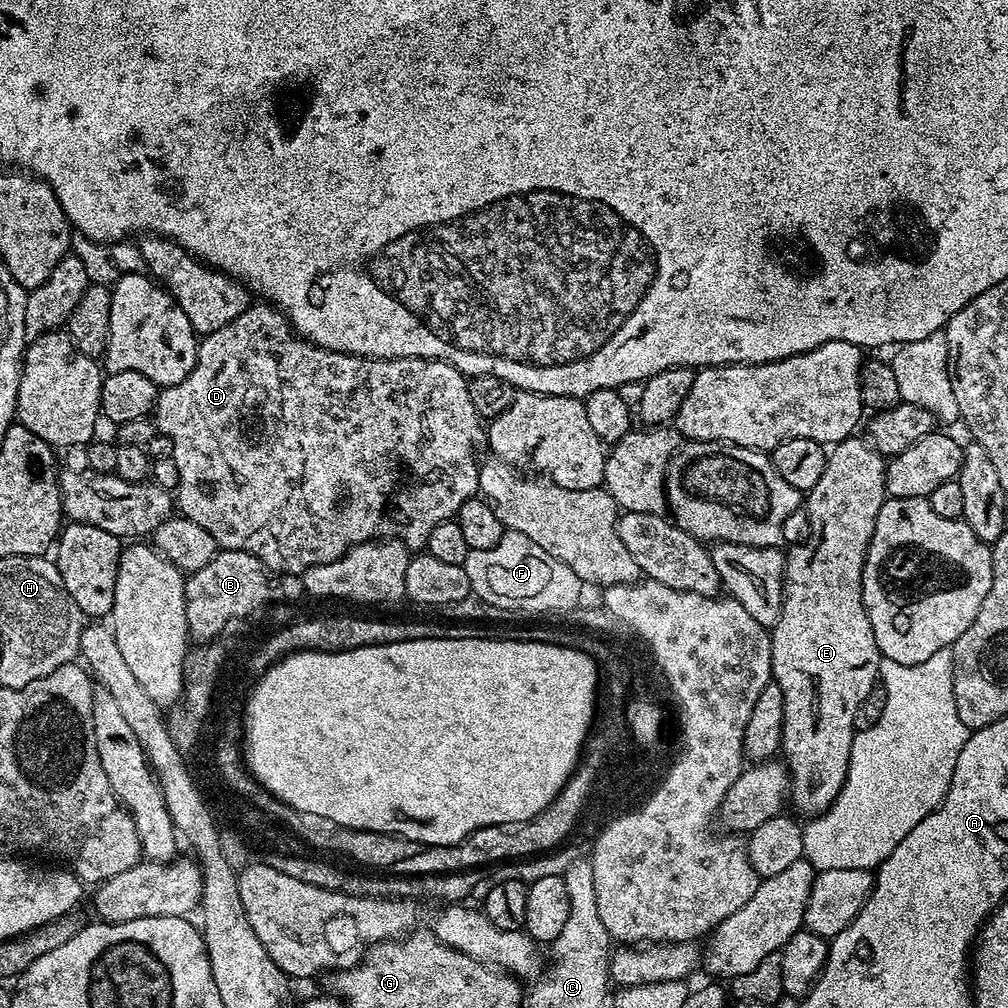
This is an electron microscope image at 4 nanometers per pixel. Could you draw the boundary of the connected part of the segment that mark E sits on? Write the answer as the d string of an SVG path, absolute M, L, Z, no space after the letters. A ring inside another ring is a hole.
M853 434L837 444L831 445L828 452L826 470L822 470L822 478L814 487L806 493L806 508L808 504L808 520L812 523L812 544L800 544L797 548L787 549L784 561L784 601L780 607L778 622L771 628L772 634L772 678L774 683L782 690L782 702L784 703L784 725L782 726L782 738L780 739L780 752L783 763L788 769L790 777L790 804L793 804L800 812L805 812L805 817L811 818L820 815L838 798L842 786L846 782L846 774L850 766L850 750L852 738L856 735L854 726L854 714L858 710L858 702L870 694L872 688L877 687L880 675L881 655L878 650L878 642L874 642L874 626L870 626L870 618L866 614L866 606L862 602L862 574L868 547L874 534L874 526L878 522L878 510L882 510L886 499L886 467L885 457L881 456L877 448L873 448L867 439Z

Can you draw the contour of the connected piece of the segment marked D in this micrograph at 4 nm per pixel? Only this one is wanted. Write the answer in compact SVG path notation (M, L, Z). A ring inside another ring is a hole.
M267 302L253 303L245 312L238 314L238 318L234 318L234 322L222 326L222 330L214 330L210 335L203 337L197 343L194 370L190 370L190 374L186 378L182 378L182 382L178 382L169 388L159 389L154 409L154 423L159 435L169 436L172 440L172 457L177 466L182 470L184 501L181 504L179 501L179 515L185 516L188 520L198 522L198 526L202 526L202 530L207 530L214 538L216 545L221 549L229 552L249 552L254 554L267 568L276 574L302 574L310 566L334 562L338 558L342 558L354 546L369 543L377 538L399 540L409 550L423 549L430 538L430 530L434 530L434 526L438 526L442 522L453 519L456 512L462 506L462 502L473 499L480 491L480 464L478 459L476 460L476 447L482 444L486 432L482 427L482 418L474 410L474 402L470 402L468 380L464 373L459 372L453 364L447 364L445 360L427 360L421 356L379 360L373 356L351 356L345 352L335 352L329 348L317 348L309 340L297 336L292 325L288 323L287 316Z

